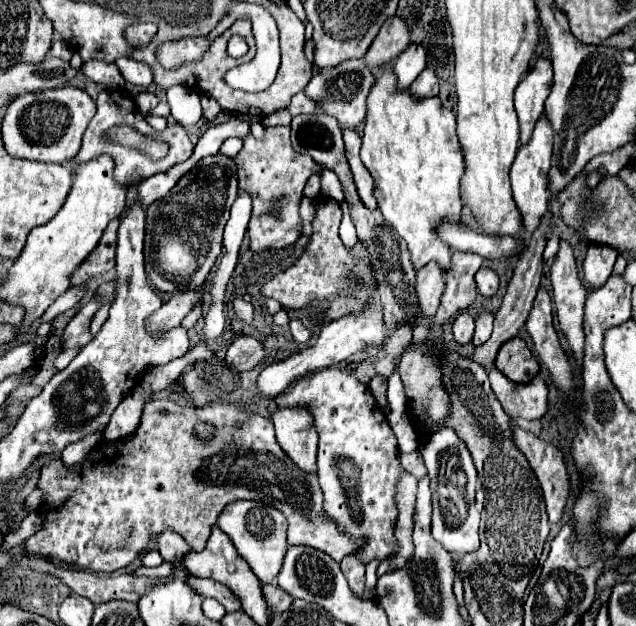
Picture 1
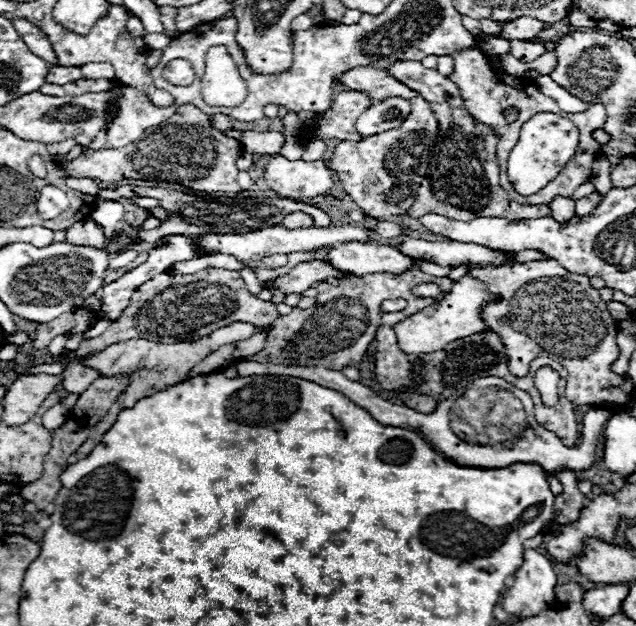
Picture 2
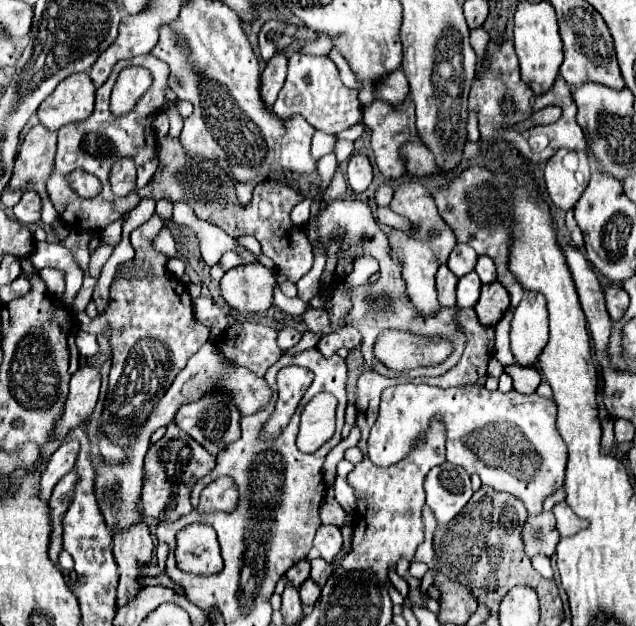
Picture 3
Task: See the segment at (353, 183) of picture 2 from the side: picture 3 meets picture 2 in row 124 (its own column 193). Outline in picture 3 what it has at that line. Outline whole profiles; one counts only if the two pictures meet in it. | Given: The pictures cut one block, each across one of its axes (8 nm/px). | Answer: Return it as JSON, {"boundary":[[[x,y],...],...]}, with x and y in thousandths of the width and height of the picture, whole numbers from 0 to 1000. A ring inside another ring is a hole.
{"boundary":[[[355,629],[321,633],[308,642],[283,649],[283,655],[274,665],[274,674],[280,684],[296,690],[308,706],[314,706],[333,728],[343,728],[346,719],[352,719],[362,706],[371,706],[377,700],[377,655]]]}

